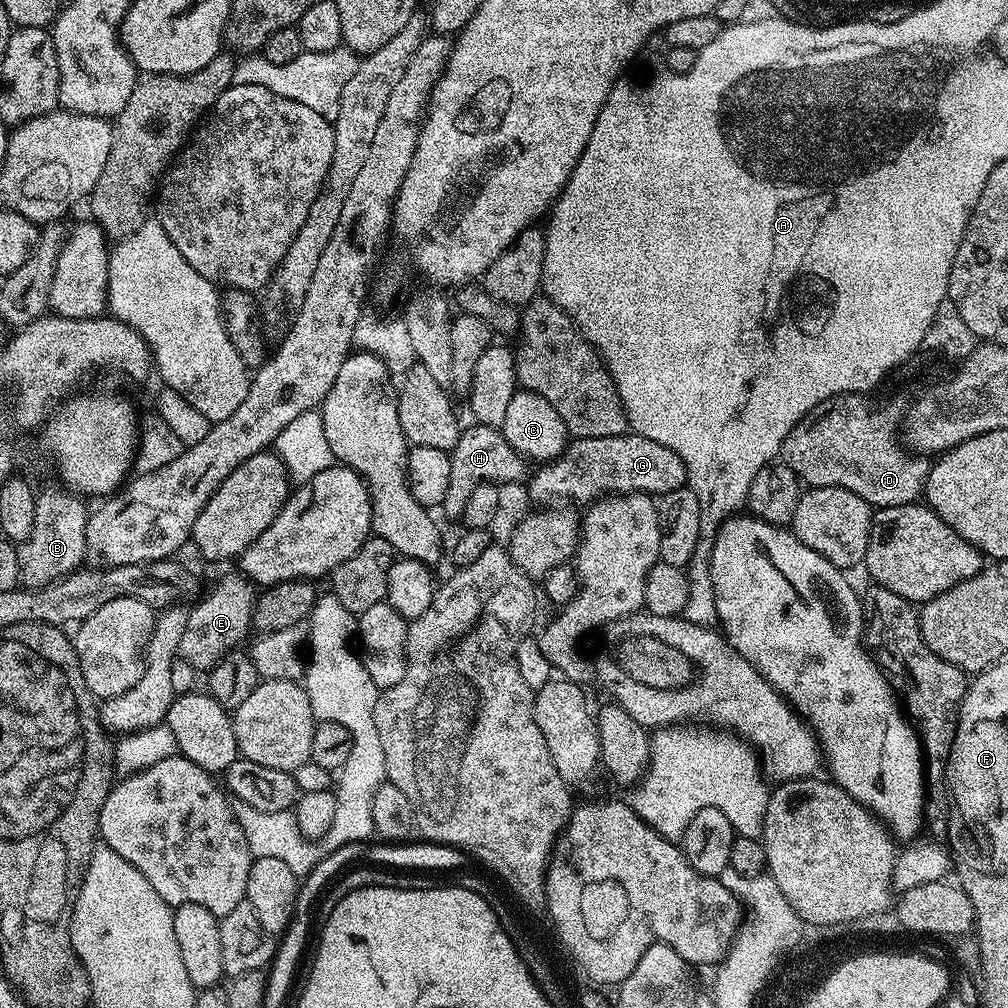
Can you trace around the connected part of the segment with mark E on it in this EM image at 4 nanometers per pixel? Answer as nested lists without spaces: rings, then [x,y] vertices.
[[[233,570],[229,576],[224,576],[212,592],[204,597],[201,595],[195,601],[196,605],[188,608],[186,618],[186,631],[182,634],[182,646],[178,653],[179,659],[190,662],[197,673],[207,674],[213,666],[230,651],[239,649],[244,639],[249,639],[248,632],[252,628],[252,615],[254,614],[257,599],[257,589],[251,580],[239,571]]]

